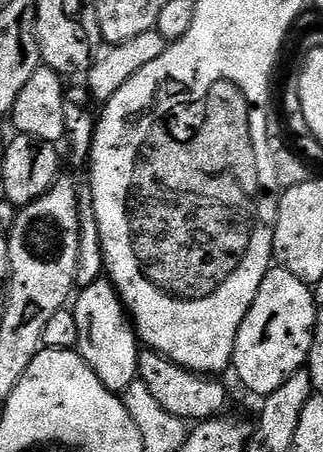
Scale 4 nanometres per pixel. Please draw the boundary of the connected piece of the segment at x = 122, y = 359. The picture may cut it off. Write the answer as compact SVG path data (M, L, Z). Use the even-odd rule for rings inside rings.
M110 280L94 282L89 284L89 288L79 290L74 302L73 309L77 316L77 336L79 337L79 345L77 347L79 357L85 360L85 364L95 373L97 380L101 380L101 384L105 384L105 388L116 392L127 390L129 384L136 382L139 377L141 343L139 335L135 333L135 327L128 315L127 307L123 305L123 301L121 301L119 294L115 291L115 286Z

